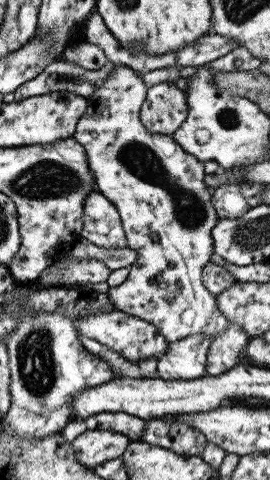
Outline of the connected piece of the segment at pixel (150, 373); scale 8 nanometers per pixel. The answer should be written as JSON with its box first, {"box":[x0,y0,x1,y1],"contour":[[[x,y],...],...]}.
{"box":[78,335,158,378],"contour":[[[78,335],[78,342],[94,356],[99,357],[102,361],[105,361],[109,367],[115,371],[116,378],[141,378],[141,377],[158,377],[156,373],[156,361],[150,359],[144,363],[144,369],[142,369],[141,361],[130,361],[120,354],[110,350],[110,348],[98,345],[94,339],[83,337]]]}

